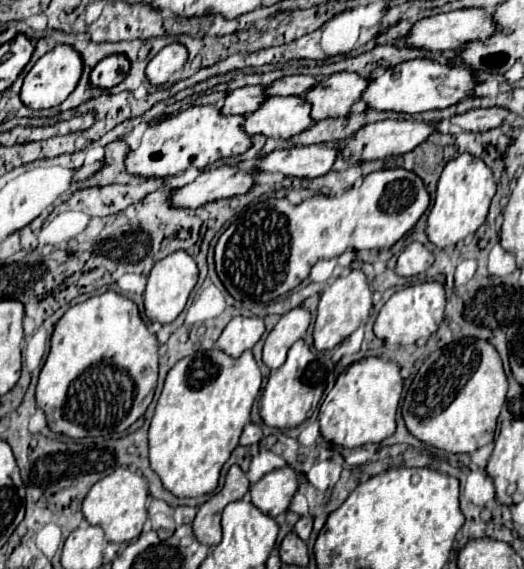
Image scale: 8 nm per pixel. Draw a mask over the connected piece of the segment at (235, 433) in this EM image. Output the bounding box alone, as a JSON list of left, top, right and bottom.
[148,348,262,498]

